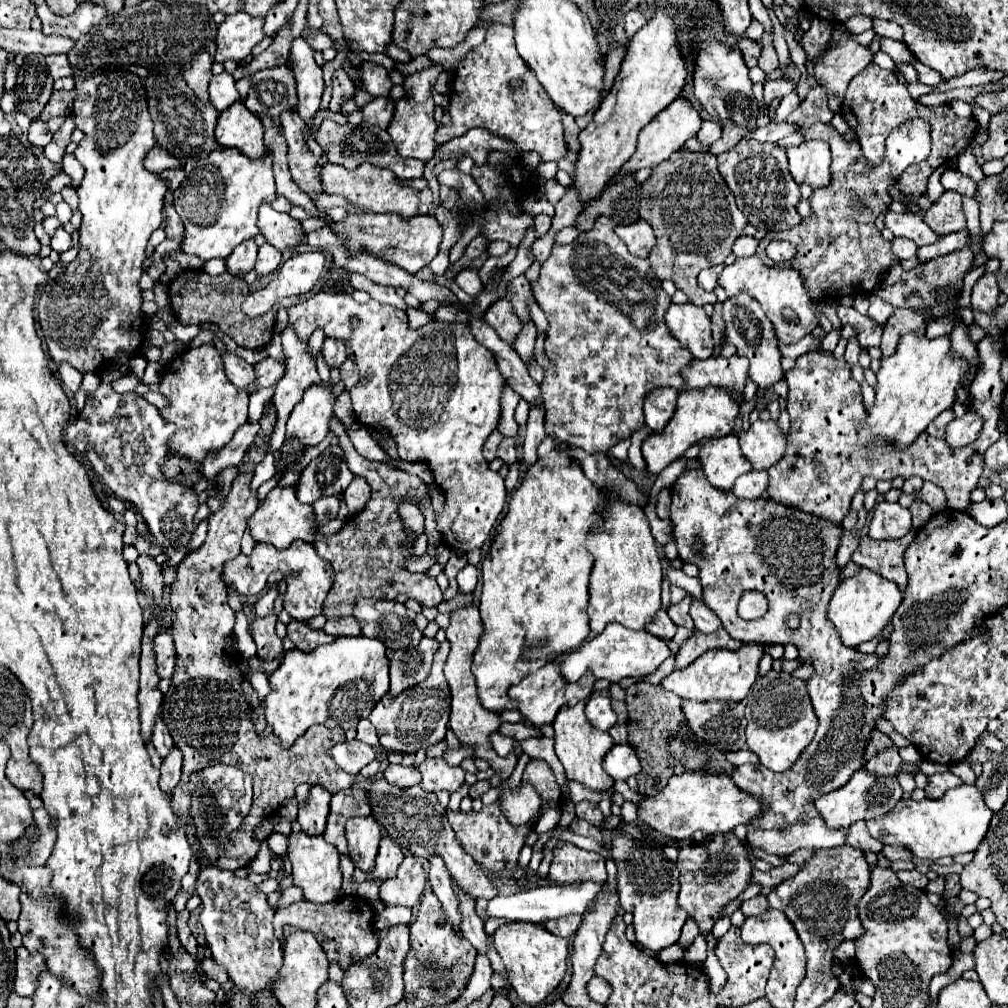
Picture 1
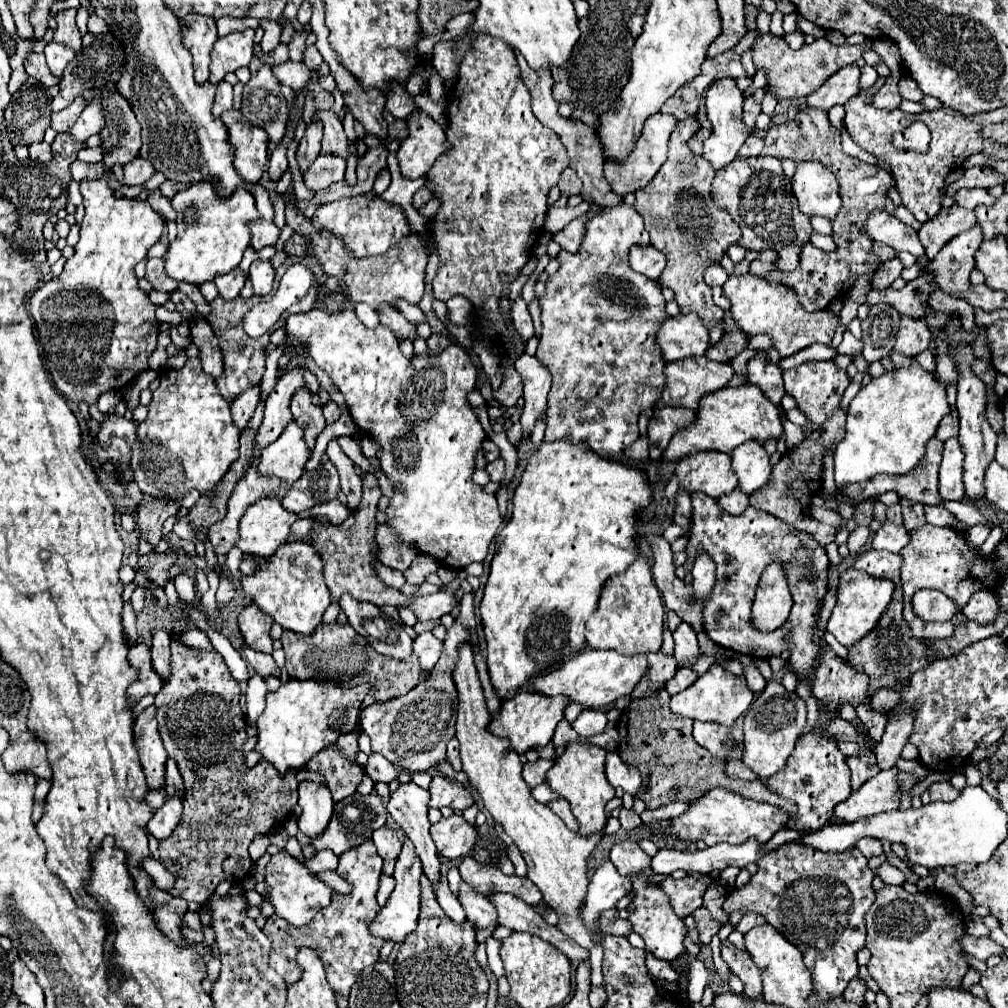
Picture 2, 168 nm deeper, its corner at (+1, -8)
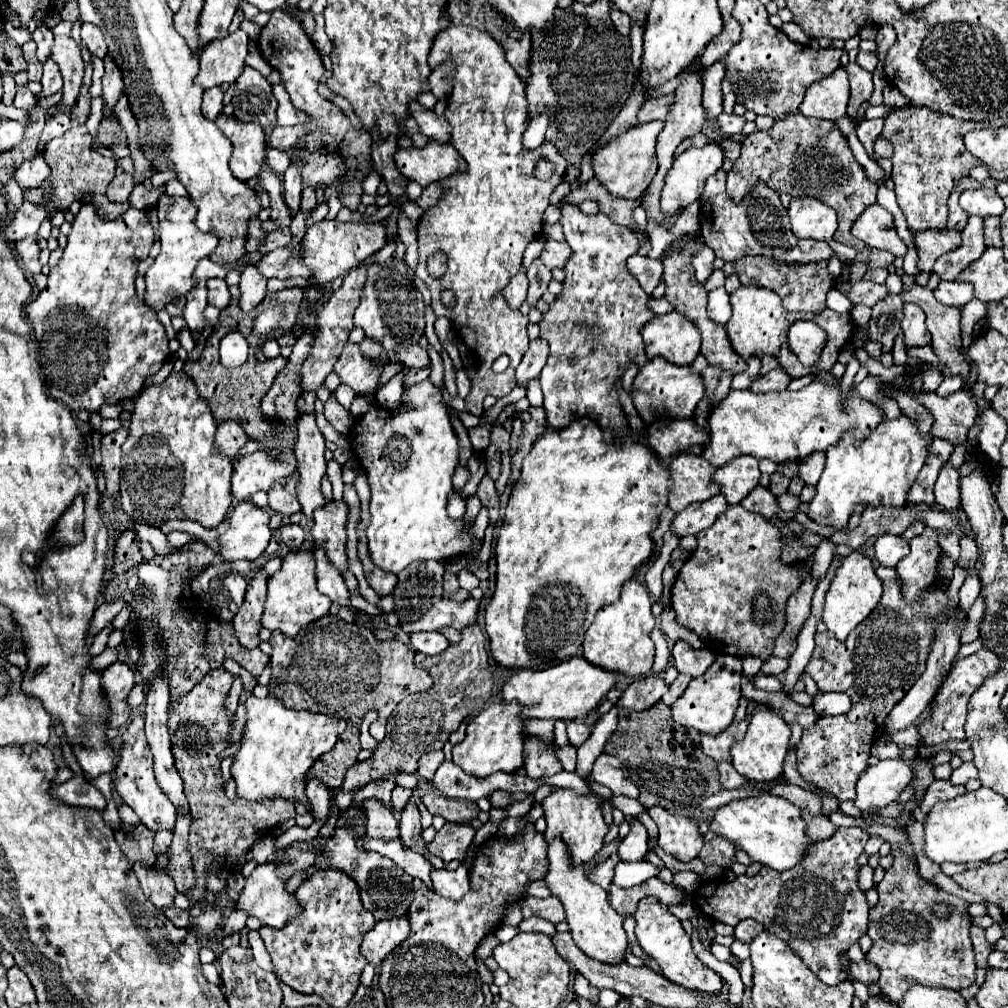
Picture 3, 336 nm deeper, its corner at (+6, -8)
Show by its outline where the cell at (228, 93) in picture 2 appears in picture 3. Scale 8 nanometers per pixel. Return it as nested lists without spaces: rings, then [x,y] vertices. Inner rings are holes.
[[[216,86],[216,88],[208,88],[204,90],[204,102],[202,102],[202,114],[208,118],[208,120],[216,120],[216,116],[220,114],[222,110],[222,90]]]

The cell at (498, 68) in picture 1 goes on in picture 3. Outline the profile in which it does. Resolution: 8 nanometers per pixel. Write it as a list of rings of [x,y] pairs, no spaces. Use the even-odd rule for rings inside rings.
[[[450,26],[440,32],[428,56],[428,64],[433,70],[446,60],[454,62],[456,72],[444,116],[452,124],[452,144],[468,162],[468,172],[442,180],[444,198],[426,210],[418,222],[420,260],[416,276],[432,292],[436,316],[448,318],[458,336],[478,358],[466,410],[474,416],[482,416],[482,402],[486,396],[502,398],[516,386],[514,372],[528,350],[530,340],[526,326],[530,320],[520,310],[508,310],[502,290],[520,270],[526,246],[540,234],[542,214],[548,208],[550,194],[564,178],[566,164],[548,142],[532,152],[522,150],[522,134],[528,120],[524,82],[508,64],[500,44],[488,36],[486,30]],[[542,158],[548,158],[554,166],[548,182],[534,176],[536,164]],[[436,252],[448,256],[448,270],[440,280],[430,278],[426,272],[426,258]],[[442,290],[452,290],[456,294],[454,310],[440,302]],[[502,354],[510,358],[510,366],[502,374],[496,374],[492,372],[492,364]]]

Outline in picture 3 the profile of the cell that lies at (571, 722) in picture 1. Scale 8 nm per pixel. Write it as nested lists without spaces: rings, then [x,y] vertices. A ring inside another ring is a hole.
[[[556,788],[546,800],[544,800],[544,816],[548,822],[548,828],[544,832],[544,838],[548,836],[560,836],[560,840],[566,840],[568,850],[572,852],[572,860],[576,864],[584,864],[594,858],[594,854],[600,852],[604,836],[608,832],[608,826],[600,812],[600,796],[590,792],[588,796],[580,796],[570,788]]]

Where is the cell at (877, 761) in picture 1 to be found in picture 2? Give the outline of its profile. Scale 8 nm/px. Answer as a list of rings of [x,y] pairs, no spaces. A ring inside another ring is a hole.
[[[903,716],[899,720],[889,720],[887,722],[885,734],[873,750],[875,756],[877,756],[877,766],[881,770],[895,768],[897,760],[901,758],[901,750],[911,736],[911,730],[913,730],[913,716]]]

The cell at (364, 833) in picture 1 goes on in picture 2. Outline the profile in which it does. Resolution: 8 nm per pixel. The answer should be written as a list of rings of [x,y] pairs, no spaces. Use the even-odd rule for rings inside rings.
[[[369,838],[369,840],[349,848],[345,854],[341,854],[337,874],[343,876],[353,886],[353,892],[349,896],[333,894],[331,906],[317,912],[317,916],[301,928],[289,924],[279,916],[271,916],[271,920],[263,928],[265,936],[273,944],[269,964],[281,978],[285,978],[287,984],[293,984],[293,982],[299,980],[301,970],[295,964],[295,957],[297,948],[301,948],[301,946],[317,950],[317,954],[323,960],[323,966],[327,970],[327,978],[329,978],[331,988],[335,992],[343,994],[343,996],[349,994],[349,990],[351,990],[353,982],[357,980],[359,972],[365,966],[371,966],[379,960],[379,950],[385,944],[385,940],[375,938],[369,932],[369,924],[373,922],[373,916],[377,916],[377,912],[379,912],[375,894],[377,894],[377,886],[379,886],[381,866],[383,866],[383,860],[377,854],[377,848],[375,848],[373,840]]]

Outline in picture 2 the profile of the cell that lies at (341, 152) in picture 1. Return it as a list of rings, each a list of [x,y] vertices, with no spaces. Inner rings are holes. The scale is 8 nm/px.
[[[317,110],[313,114],[315,120],[321,120],[323,122],[323,140],[321,140],[321,156],[327,156],[327,154],[333,154],[333,156],[341,156],[343,160],[347,160],[351,156],[351,150],[349,150],[349,140],[343,132],[343,126],[341,126],[341,120],[339,118],[333,118],[331,116],[331,110],[325,112],[325,110]]]

